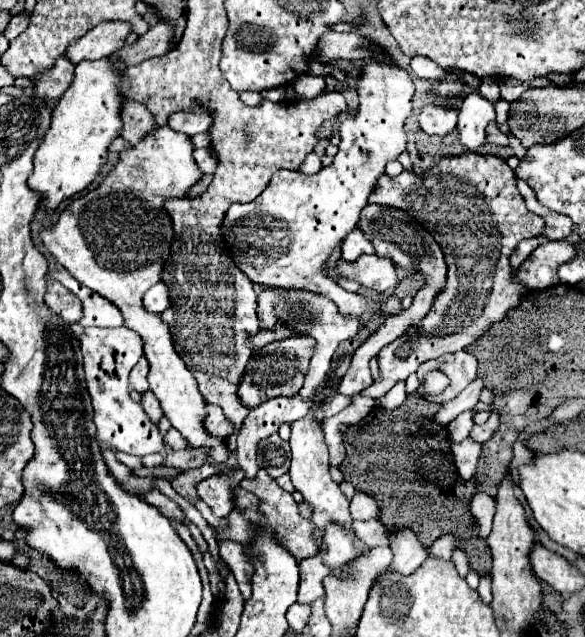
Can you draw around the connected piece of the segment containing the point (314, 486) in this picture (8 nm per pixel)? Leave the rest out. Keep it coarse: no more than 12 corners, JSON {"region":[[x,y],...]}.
{"region":[[314,412],[292,424],[290,478],[312,506],[318,552],[330,522],[352,530]]}

